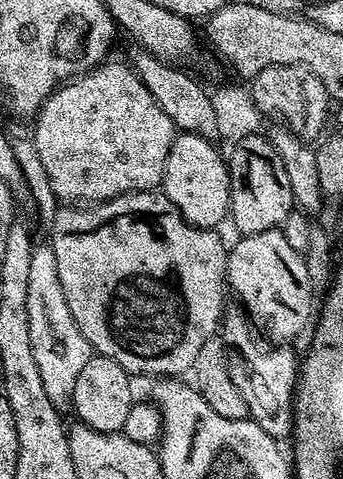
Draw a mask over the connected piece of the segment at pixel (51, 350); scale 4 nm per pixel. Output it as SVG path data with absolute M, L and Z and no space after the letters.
M42 241L35 246L32 253L32 266L28 276L28 334L32 337L32 357L36 357L36 366L40 369L40 378L44 381L44 393L48 393L52 405L62 409L73 400L76 389L76 377L88 365L92 348L80 333L76 321L72 321L72 313L68 309L68 301L64 301L64 289L60 289L60 277L56 273L56 257L52 253L49 242Z

